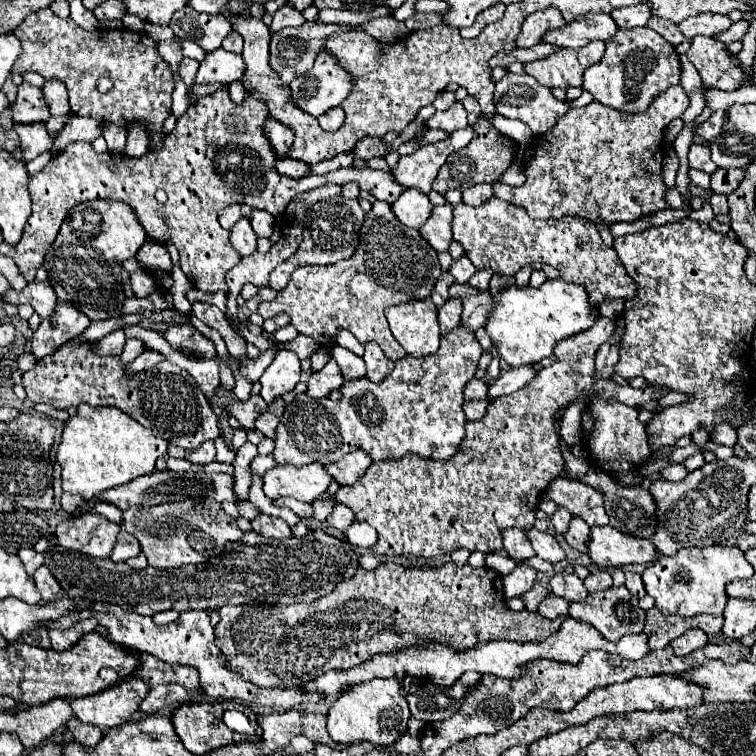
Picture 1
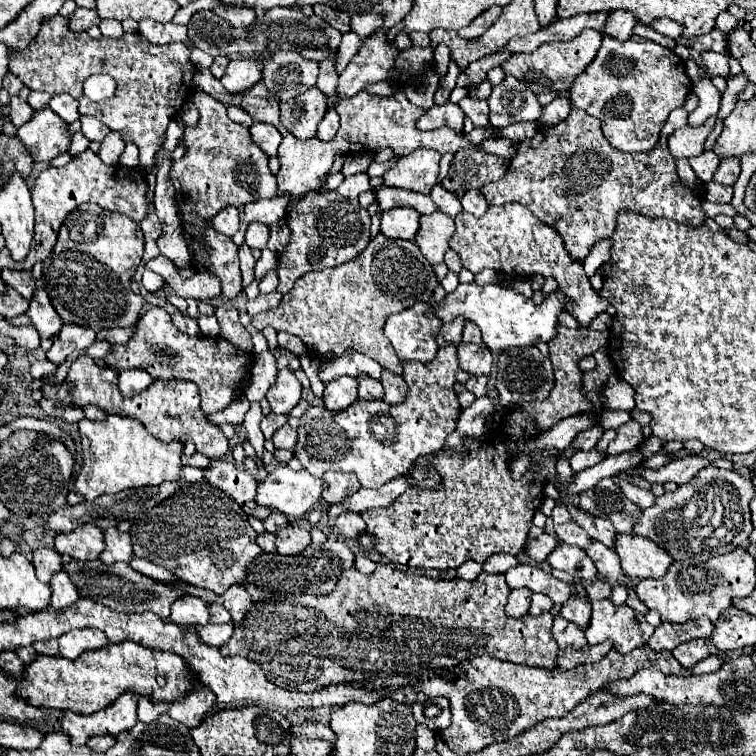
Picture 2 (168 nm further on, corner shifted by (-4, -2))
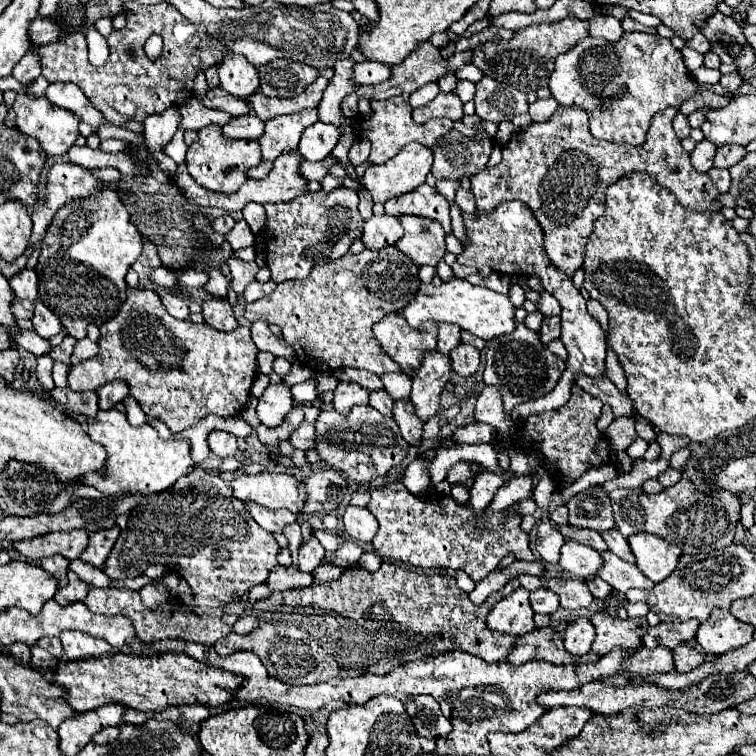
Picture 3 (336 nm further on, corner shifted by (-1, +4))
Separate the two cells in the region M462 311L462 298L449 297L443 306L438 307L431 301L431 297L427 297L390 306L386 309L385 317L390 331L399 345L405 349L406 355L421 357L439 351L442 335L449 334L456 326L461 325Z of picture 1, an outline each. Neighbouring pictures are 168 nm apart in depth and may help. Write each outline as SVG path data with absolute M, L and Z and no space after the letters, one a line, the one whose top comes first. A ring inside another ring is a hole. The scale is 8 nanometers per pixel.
M431 297L388 307L385 317L395 340L414 357L436 354L442 343L438 306Z
M451 298L438 307L438 321L442 335L449 334L456 326L461 325L463 311L462 298Z

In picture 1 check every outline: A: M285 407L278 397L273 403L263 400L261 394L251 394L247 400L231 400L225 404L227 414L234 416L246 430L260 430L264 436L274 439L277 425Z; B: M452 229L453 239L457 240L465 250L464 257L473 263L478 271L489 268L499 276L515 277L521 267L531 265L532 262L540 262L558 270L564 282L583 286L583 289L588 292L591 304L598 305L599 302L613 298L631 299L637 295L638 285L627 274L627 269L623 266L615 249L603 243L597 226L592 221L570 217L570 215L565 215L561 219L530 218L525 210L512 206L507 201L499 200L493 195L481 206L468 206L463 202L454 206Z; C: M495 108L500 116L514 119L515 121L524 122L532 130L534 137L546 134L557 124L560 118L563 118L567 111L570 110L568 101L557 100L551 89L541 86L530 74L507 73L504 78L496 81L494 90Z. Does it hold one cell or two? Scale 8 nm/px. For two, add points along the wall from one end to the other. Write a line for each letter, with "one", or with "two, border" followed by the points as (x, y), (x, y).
A: two, border (268, 403), (265, 410), (255, 420), (255, 428)
B: one
C: one

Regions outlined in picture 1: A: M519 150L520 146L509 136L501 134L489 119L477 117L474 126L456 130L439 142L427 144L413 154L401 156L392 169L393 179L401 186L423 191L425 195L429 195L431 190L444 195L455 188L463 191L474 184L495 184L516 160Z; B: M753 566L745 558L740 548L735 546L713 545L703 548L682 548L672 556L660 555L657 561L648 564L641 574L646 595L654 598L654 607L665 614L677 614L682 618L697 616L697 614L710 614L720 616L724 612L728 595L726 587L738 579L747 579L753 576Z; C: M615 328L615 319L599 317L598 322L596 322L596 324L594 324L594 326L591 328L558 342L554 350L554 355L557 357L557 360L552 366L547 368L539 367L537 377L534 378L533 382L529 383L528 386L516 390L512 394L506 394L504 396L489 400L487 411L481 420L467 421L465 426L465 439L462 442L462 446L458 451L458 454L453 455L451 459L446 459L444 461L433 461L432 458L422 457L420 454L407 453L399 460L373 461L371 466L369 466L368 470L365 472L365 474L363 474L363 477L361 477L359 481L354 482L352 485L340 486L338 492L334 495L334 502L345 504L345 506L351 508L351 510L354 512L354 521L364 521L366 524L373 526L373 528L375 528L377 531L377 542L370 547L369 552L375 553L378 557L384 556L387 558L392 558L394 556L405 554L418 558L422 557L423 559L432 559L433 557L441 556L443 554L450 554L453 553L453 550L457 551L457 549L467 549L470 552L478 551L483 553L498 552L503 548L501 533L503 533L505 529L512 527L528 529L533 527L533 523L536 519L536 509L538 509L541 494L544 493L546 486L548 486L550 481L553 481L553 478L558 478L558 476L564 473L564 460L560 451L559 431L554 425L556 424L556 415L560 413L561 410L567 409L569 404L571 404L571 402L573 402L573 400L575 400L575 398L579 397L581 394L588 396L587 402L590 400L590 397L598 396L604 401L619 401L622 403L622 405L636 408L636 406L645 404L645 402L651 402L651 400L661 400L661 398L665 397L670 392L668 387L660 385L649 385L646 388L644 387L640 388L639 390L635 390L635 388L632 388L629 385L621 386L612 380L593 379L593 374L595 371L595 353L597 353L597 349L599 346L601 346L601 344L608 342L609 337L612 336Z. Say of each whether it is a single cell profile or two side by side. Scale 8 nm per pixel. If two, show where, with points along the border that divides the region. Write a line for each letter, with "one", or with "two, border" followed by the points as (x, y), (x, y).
A: two, border (472, 127), (470, 140), (453, 151), (440, 166), (432, 181), (432, 189)
B: one
C: one

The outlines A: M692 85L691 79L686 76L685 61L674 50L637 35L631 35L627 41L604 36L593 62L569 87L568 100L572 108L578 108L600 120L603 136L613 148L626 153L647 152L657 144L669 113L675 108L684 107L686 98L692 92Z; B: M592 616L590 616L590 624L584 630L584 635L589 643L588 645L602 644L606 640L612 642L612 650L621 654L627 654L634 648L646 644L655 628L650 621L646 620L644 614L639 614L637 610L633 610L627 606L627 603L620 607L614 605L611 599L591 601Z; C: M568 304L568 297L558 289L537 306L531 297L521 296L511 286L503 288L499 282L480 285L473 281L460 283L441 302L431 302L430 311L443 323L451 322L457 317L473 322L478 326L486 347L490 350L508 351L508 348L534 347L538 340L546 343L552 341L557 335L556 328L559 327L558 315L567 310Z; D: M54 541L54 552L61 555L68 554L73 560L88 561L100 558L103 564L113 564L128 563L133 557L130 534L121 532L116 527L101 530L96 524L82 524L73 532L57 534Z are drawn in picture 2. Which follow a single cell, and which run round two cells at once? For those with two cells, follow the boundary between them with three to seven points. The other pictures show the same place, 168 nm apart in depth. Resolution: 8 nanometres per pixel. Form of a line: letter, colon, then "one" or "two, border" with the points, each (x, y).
A: one
B: one
C: one
D: two, border (104, 530), (104, 546), (100, 551), (99, 557)

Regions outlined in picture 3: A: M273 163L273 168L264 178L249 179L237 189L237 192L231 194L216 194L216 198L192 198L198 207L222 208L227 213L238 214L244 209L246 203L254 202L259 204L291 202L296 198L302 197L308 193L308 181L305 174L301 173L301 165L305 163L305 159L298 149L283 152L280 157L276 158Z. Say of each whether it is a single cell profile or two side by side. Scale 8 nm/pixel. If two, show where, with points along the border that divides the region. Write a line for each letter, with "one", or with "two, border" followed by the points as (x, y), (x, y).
A: one

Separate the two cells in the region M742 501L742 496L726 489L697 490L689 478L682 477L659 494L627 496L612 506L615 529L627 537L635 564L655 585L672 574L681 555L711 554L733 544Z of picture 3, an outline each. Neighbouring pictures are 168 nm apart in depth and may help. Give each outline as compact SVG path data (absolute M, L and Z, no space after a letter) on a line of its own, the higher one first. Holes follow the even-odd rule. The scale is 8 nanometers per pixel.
M682 477L674 486L659 494L627 496L612 503L615 529L624 537L644 532L658 536L678 546L682 555L711 554L734 542L736 526L741 521L742 496L733 491L715 488L705 492L697 490L689 478Z
M644 532L627 536L627 542L638 569L654 585L666 580L672 574L682 555L678 546Z

